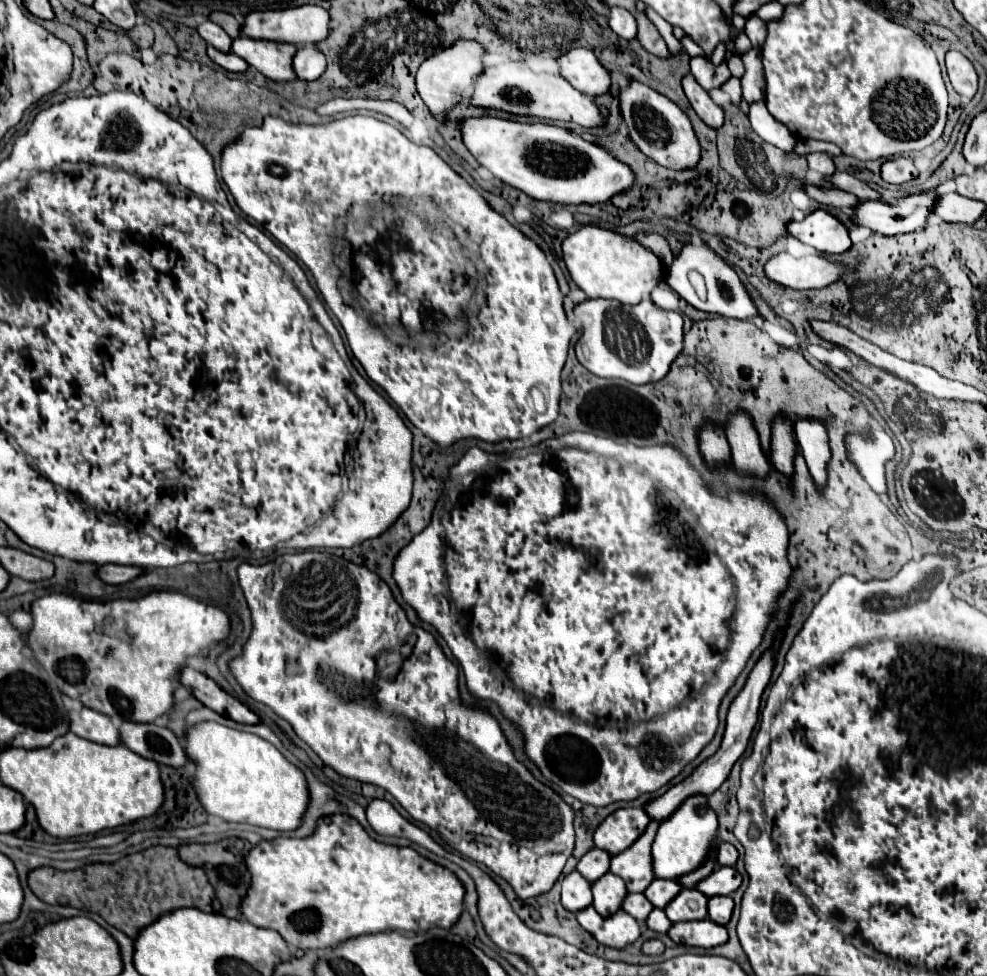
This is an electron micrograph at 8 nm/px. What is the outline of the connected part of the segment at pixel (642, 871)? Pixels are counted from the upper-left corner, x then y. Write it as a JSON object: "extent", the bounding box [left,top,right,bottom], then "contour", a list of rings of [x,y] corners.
{"extent":[610,822,658,892],"contour":[[[650,822],[644,834],[628,850],[612,856],[610,860],[610,872],[626,882],[628,892],[644,892],[654,880],[650,846],[654,842],[656,830],[658,830],[658,822]]]}

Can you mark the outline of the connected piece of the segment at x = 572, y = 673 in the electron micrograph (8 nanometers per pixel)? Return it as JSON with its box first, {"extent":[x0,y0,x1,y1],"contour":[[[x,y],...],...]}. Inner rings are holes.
{"extent":[394,432,792,806],"contour":[[[580,432],[580,434],[556,438],[556,448],[564,448],[564,450],[528,454],[524,458],[520,458],[516,454],[510,454],[510,456],[484,454],[478,448],[468,450],[466,456],[462,456],[462,460],[452,468],[454,478],[456,480],[462,478],[462,480],[456,486],[448,488],[446,504],[443,503],[445,500],[443,494],[435,506],[430,526],[426,526],[420,534],[416,534],[412,538],[412,542],[408,546],[404,546],[400,550],[400,554],[396,556],[394,580],[398,582],[404,600],[418,612],[420,620],[432,624],[442,634],[442,638],[448,642],[448,646],[450,646],[452,654],[456,656],[456,660],[460,662],[460,666],[464,664],[464,678],[466,678],[468,690],[474,696],[482,698],[482,700],[494,700],[500,706],[502,714],[506,718],[510,718],[512,722],[516,722],[516,726],[524,732],[524,740],[526,740],[524,750],[526,750],[528,758],[534,764],[540,766],[546,780],[554,782],[560,788],[560,792],[570,794],[570,796],[578,798],[584,804],[608,806],[612,802],[634,800],[640,794],[654,792],[654,790],[662,788],[672,778],[676,778],[682,772],[682,768],[688,762],[692,762],[700,754],[700,750],[714,738],[716,728],[718,728],[720,700],[728,692],[728,688],[734,684],[738,674],[744,670],[750,654],[758,648],[758,644],[762,640],[762,634],[764,634],[764,628],[770,622],[772,612],[776,610],[778,594],[784,592],[784,588],[788,586],[788,578],[792,574],[792,568],[790,568],[790,562],[788,562],[788,556],[786,556],[788,528],[786,528],[782,516],[778,514],[778,510],[774,508],[774,504],[764,500],[760,494],[758,496],[748,496],[748,494],[730,492],[728,498],[712,496],[704,488],[698,472],[672,446],[636,448],[630,442],[628,444],[618,444],[618,442],[614,442],[610,438],[604,438],[604,436],[596,438],[592,434],[582,434]],[[470,638],[474,640],[476,648],[484,654],[484,660],[492,668],[492,672],[490,672],[490,668],[484,666],[482,656],[478,656],[478,652],[474,652],[474,644],[470,644]],[[532,702],[542,702],[542,704],[548,704],[550,708],[534,706]],[[560,712],[576,716],[580,720],[564,720],[564,716]]]}

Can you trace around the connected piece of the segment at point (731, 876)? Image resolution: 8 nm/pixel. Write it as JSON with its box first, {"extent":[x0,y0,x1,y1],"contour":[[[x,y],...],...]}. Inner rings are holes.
{"extent":[696,866,742,898],"contour":[[[716,866],[714,872],[702,882],[698,882],[696,888],[708,898],[710,896],[730,896],[732,892],[738,890],[740,882],[742,882],[742,876],[736,872],[736,868]]]}

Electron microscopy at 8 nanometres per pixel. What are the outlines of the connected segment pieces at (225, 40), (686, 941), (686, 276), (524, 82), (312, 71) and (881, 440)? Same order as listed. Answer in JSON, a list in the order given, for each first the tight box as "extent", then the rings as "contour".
[{"extent":[196,20,232,52],"contour":[[[206,20],[206,22],[200,24],[196,30],[198,30],[198,34],[206,40],[206,44],[218,48],[220,52],[230,52],[230,42],[232,42],[232,40],[230,40],[230,36],[228,36],[218,24]]]},{"extent":[668,918,728,948],"contour":[[[708,918],[698,920],[698,922],[672,924],[672,928],[668,930],[668,936],[676,944],[696,946],[696,948],[714,948],[714,946],[726,944],[726,940],[728,940],[726,928],[720,924],[714,924]]]},{"extent":[666,242,758,320],"contour":[[[686,242],[680,250],[680,254],[674,258],[666,272],[666,282],[670,288],[674,288],[690,306],[710,312],[710,314],[720,314],[720,316],[730,316],[738,320],[750,320],[758,316],[758,308],[746,290],[744,282],[738,278],[736,270],[732,264],[728,264],[720,254],[716,254],[708,244],[704,242]]]},{"extent":[472,64,604,128],"contour":[[[498,64],[486,68],[478,80],[478,86],[474,88],[472,104],[504,110],[508,114],[524,114],[546,120],[568,120],[584,128],[604,124],[604,118],[598,112],[592,96],[578,92],[574,86],[570,86],[570,82],[566,82],[558,74],[536,74],[518,64]]]},{"extent":[294,46,326,80],"contour":[[[306,46],[296,52],[294,72],[300,80],[316,80],[324,70],[326,70],[326,58],[318,48]]]},{"extent":[848,422,896,494],"contour":[[[878,422],[872,424],[872,438],[850,434],[848,452],[850,460],[858,466],[860,474],[872,486],[872,490],[878,494],[886,494],[886,462],[894,458],[896,448],[892,438],[884,432],[884,428]]]}]

